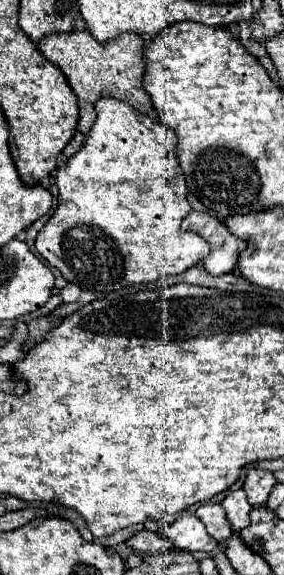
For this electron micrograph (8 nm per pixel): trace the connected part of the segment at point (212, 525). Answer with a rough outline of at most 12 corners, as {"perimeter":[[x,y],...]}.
{"perimeter":[[202,505],[196,515],[216,541],[234,533],[222,505]]}

